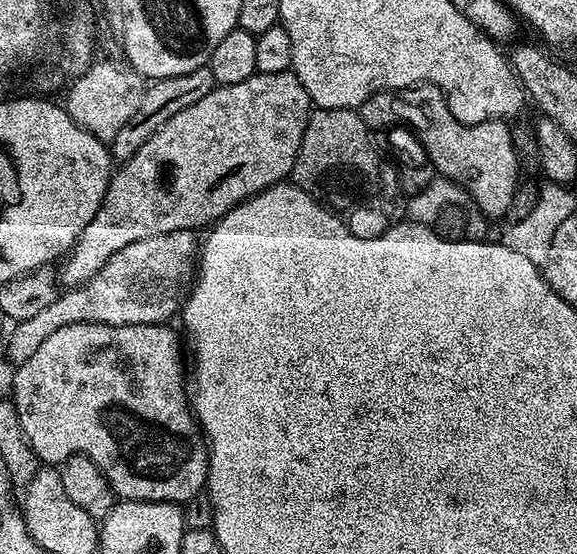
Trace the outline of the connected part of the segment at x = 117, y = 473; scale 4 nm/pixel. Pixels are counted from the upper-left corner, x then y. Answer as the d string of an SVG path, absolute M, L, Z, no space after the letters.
M160 323L160 324L148 324L148 325L102 325L102 324L71 324L71 325L70 325L70 326L62 326L62 330L54 330L54 334L50 334L50 338L46 338L46 342L42 342L42 346L38 346L38 350L34 350L34 354L30 354L30 358L29 358L29 359L28 359L28 360L27 360L27 361L26 361L26 362L22 362L22 363L21 363L21 364L20 364L20 365L19 365L19 366L18 366L18 367L17 367L17 368L16 368L16 369L15 369L15 371L16 371L16 377L14 377L14 378L13 378L13 380L12 380L12 393L10 393L10 399L11 399L11 401L12 401L12 403L13 403L13 404L15 404L15 405L16 405L16 409L17 409L17 410L18 410L18 418L22 418L22 430L23 430L23 431L24 431L24 433L25 433L25 434L26 434L26 438L27 438L27 439L28 439L28 444L29 444L29 446L30 446L30 447L32 447L32 449L33 449L33 450L34 450L34 454L38 454L38 458L39 458L39 459L40 459L40 462L41 462L41 465L44 465L44 466L62 466L62 465L64 465L64 464L65 464L65 463L66 463L66 461L67 461L67 460L68 460L68 459L70 459L70 458L71 458L71 457L72 457L72 456L82 456L82 455L89 455L89 456L90 456L90 457L91 457L91 459L92 459L92 460L93 460L93 462L94 462L94 463L96 463L96 465L98 465L98 467L100 467L100 469L102 469L102 470L103 470L103 471L104 471L104 476L105 476L105 478L107 478L107 479L108 479L108 481L109 481L109 482L110 482L110 486L111 486L111 487L112 487L112 490L113 490L113 493L115 493L115 495L116 495L116 496L117 496L117 497L119 497L119 499L120 499L120 500L161 500L161 501L162 501L162 502L170 502L170 503L171 503L171 504L178 504L178 505L181 505L181 506L184 506L184 505L187 505L187 503L186 503L186 502L187 502L187 500L192 500L192 499L194 499L194 498L195 498L195 496L196 496L196 495L198 495L198 494L199 494L199 492L200 492L200 495L201 495L201 493L203 493L203 492L204 492L204 491L205 491L205 488L206 488L206 485L207 485L207 483L208 483L208 446L207 446L207 443L206 443L206 441L205 441L205 438L204 438L204 434L203 434L203 431L202 431L202 429L201 429L201 426L200 426L200 421L199 421L199 419L198 419L198 417L197 417L197 415L196 415L196 413L195 413L195 412L193 412L193 410L192 410L192 406L191 406L191 403L190 403L190 392L189 392L189 389L188 389L188 388L187 388L187 387L186 387L186 368L185 368L185 372L184 372L184 360L185 360L185 364L186 364L186 352L185 352L185 349L184 349L184 348L183 348L183 347L182 347L182 340L181 340L181 337L180 337L180 336L179 336L179 335L178 335L178 332L177 332L177 336L178 336L178 337L176 337L176 332L175 332L175 330L174 330L174 329L172 329L172 328L170 328L170 327L172 327L172 326L169 326L169 325L168 325L168 324L167 324L167 323Z

